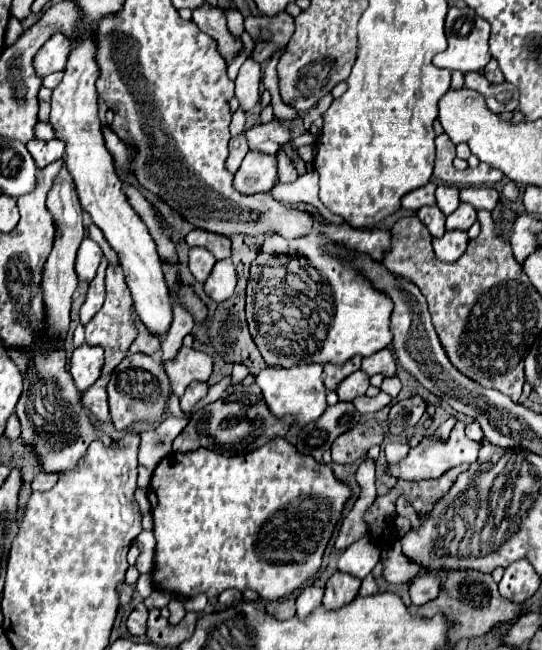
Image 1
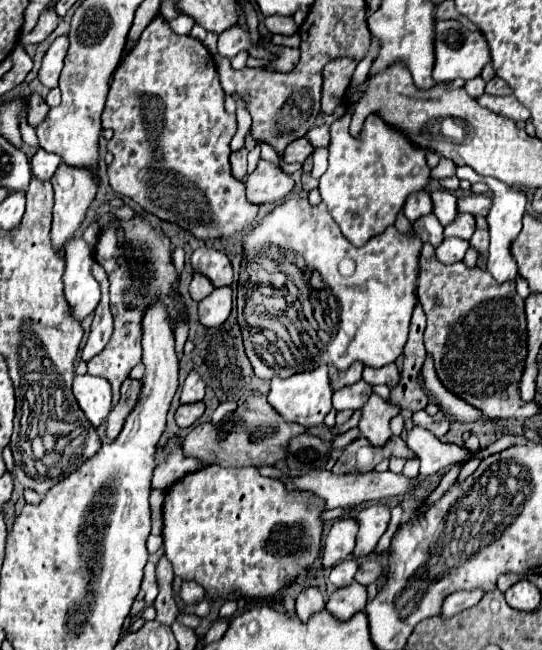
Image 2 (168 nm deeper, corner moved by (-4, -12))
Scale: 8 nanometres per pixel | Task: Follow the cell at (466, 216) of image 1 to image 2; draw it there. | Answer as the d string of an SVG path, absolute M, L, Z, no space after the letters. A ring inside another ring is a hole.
M458 214L456 220L444 228L444 236L446 238L456 236L462 240L470 240L474 234L474 226L476 226L476 222L474 222L472 214Z

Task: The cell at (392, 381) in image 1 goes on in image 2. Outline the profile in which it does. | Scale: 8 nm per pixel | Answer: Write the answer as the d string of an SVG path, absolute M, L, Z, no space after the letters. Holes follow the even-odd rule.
M372 394L368 398L368 402L362 406L362 418L358 424L358 428L362 430L362 436L366 440L370 440L370 444L376 448L384 446L392 436L388 422L398 412L400 412L400 408L396 408L392 404L384 404L384 400L378 394Z

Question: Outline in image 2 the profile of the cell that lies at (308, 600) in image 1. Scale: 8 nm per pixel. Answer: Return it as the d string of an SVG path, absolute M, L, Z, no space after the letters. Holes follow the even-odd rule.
M304 588L296 598L296 614L300 620L308 620L314 612L324 608L324 598L318 588Z

